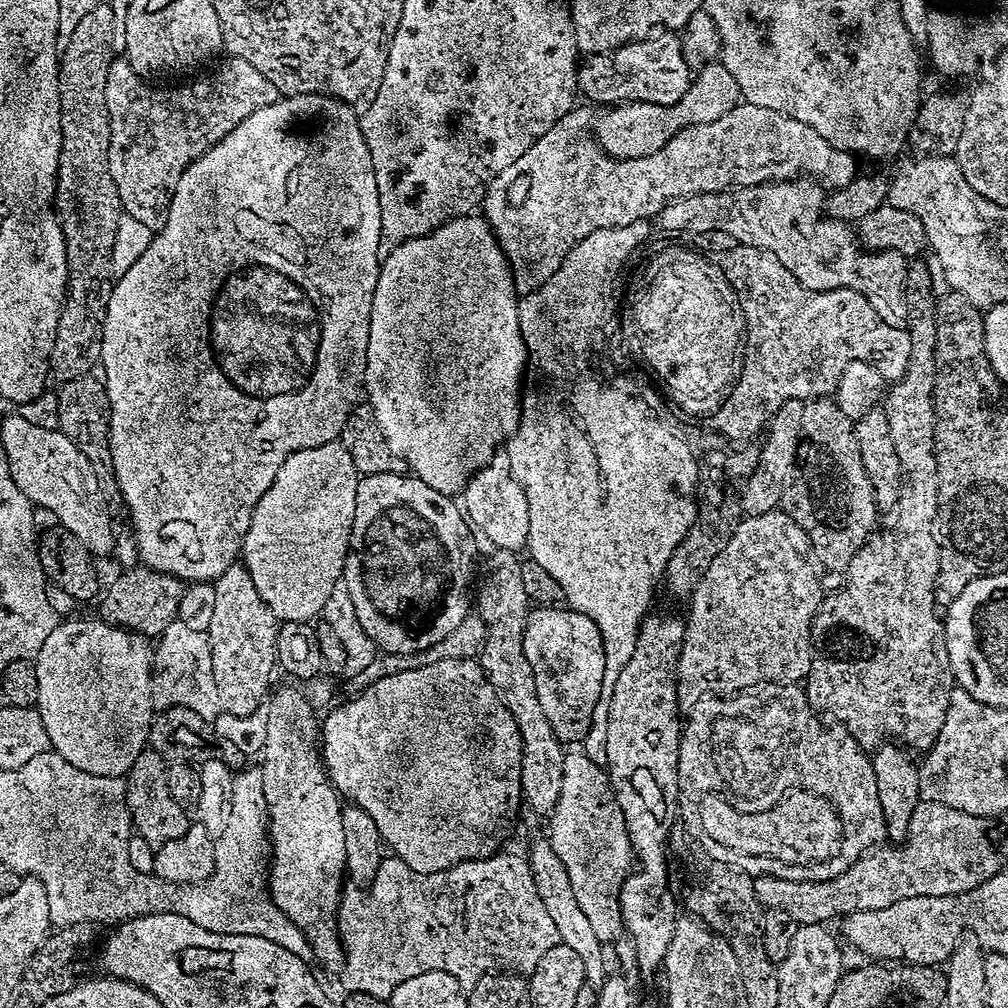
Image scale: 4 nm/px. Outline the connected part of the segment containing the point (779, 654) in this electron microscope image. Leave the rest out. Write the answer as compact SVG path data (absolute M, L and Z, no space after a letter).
M778 515L741 522L730 542L702 575L687 605L680 665L676 667L679 687L700 692L696 694L724 694L727 688L751 689L748 688L751 684L783 686L803 681L814 655L812 619L822 599L819 575L811 542L797 522Z

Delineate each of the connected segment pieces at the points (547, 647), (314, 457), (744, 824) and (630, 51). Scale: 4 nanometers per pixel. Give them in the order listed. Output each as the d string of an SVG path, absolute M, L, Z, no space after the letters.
M567 606L537 607L524 621L524 653L534 670L538 702L550 721L550 730L561 744L579 745L590 730L594 706L602 694L606 658L600 631L592 620Z
M331 440L322 446L314 446L310 450L298 450L278 466L278 474L274 474L274 482L270 482L270 490L258 498L258 502L252 511L250 518L250 530L246 530L244 535L244 547L242 549L242 563L244 568L254 580L254 590L266 602L269 610L276 615L277 621L280 622L312 622L323 613L326 602L334 590L334 586L341 583L344 575L344 563L348 557L348 543L352 537L352 527L354 526L354 502L358 498L358 482L361 473L357 472L354 466L354 458L346 454L346 450L340 445L339 440Z
M792 789L768 811L739 812L728 800L703 800L697 810L700 826L713 844L720 841L729 853L770 858L792 866L825 863L843 841L844 824L824 796Z
M661 31L655 38L624 44L615 52L588 56L577 67L579 95L599 106L615 106L634 101L670 105L681 100L691 84L692 70L684 59L683 43L677 33Z

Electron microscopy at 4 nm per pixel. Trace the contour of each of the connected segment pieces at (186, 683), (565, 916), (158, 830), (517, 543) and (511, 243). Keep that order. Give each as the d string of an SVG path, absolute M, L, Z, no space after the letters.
M178 618L160 633L152 654L152 702L160 710L194 710L194 714L209 722L220 715L218 686L214 686L214 662L210 658L207 632L190 630Z
M544 838L533 842L532 849L526 852L526 859L544 912L550 914L550 922L554 922L557 941L570 946L570 950L578 954L578 959L582 961L584 983L594 989L600 988L610 974L606 951L604 952L605 945L598 938L598 934L594 934L592 920L586 918L586 914L582 914L582 906L578 906L578 898L574 894L574 888L570 886L570 876L562 866L559 852L552 847L551 839Z
M143 750L130 766L125 784L125 802L128 804L129 818L135 831L147 844L159 846L181 838L190 825L189 813L170 794L170 782L166 779L169 761L157 752Z
M497 456L468 480L460 496L460 504L469 523L495 549L519 553L527 547L529 536L529 507L521 483L513 476L507 456Z
M743 102L734 110L722 114L710 122L686 126L678 134L674 134L674 138L670 138L670 142L666 142L666 146L662 146L662 150L654 150L654 154L646 154L646 158L616 160L613 156L607 156L600 149L600 144L594 135L593 113L588 113L581 106L575 106L568 113L563 114L554 126L550 126L550 130L546 130L546 134L542 134L542 138L538 138L538 142L534 142L534 146L530 146L530 150L526 150L526 154L522 154L522 158L517 158L511 166L506 166L506 170L502 170L502 174L498 174L498 178L494 178L494 182L490 182L482 201L482 215L488 225L492 227L492 233L500 241L500 248L504 251L504 257L508 260L508 266L512 270L512 281L517 293L527 294L538 290L538 286L546 283L554 274L554 270L558 270L558 266L564 261L568 251L578 242L582 242L582 238L594 234L594 230L617 228L639 220L651 221L653 218L659 217L661 210L672 201L698 196L701 192L727 192L733 188L749 188L759 184L771 184L777 180L795 180L797 178L811 178L828 190L844 188L851 184L858 175L856 160L857 157L853 153L835 146L830 139L818 134L814 130L814 126L806 126L806 122L798 122L798 118L790 118L778 110L766 110L766 106L754 106Z

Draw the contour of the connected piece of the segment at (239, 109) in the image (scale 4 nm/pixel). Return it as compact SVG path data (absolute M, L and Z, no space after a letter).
M228 56L213 72L184 84L181 88L151 88L149 81L138 75L126 58L113 59L106 74L106 110L110 122L110 150L108 165L110 178L118 190L120 207L130 215L138 218L143 225L158 230L164 224L164 216L172 201L172 192L178 186L178 178L208 148L213 148L218 141L226 138L234 126L238 126L254 110L270 106L282 98L274 82L254 70L250 62L237 56Z

